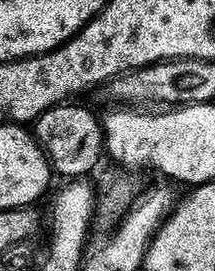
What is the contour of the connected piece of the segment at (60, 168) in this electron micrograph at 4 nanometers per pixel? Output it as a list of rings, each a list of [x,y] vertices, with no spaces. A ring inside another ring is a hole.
[[[63,102],[41,112],[32,122],[32,135],[42,147],[51,169],[62,178],[86,178],[104,160],[102,121],[99,113],[78,102]]]

